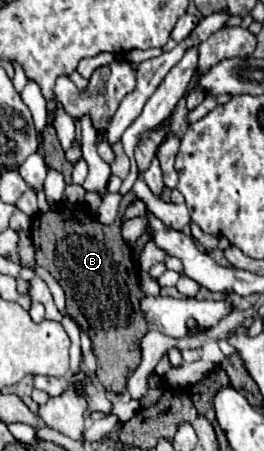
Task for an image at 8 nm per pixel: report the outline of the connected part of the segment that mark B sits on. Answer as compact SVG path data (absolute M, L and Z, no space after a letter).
M63 205L59 211L51 209L51 211L45 213L45 215L37 213L37 215L33 217L31 239L33 239L33 245L35 245L35 249L37 249L37 265L43 265L43 267L61 283L61 287L63 287L63 291L65 291L65 295L67 295L67 309L69 309L71 317L89 333L89 337L91 337L91 341L93 341L93 349L95 349L95 357L97 357L97 379L101 381L101 385L103 385L107 391L123 393L129 375L135 371L137 363L141 363L141 347L139 347L139 341L141 341L141 335L145 335L145 331L149 331L149 325L147 325L147 321L145 321L145 315L141 315L141 307L139 307L141 299L145 297L145 293L143 293L141 287L139 287L139 265L137 265L137 259L135 259L133 253L131 253L131 247L129 247L129 245L123 241L123 237L121 237L119 217L117 217L117 221L115 221L113 225L101 225L97 219L93 219L93 217L87 215L87 207L85 207L85 205Z

